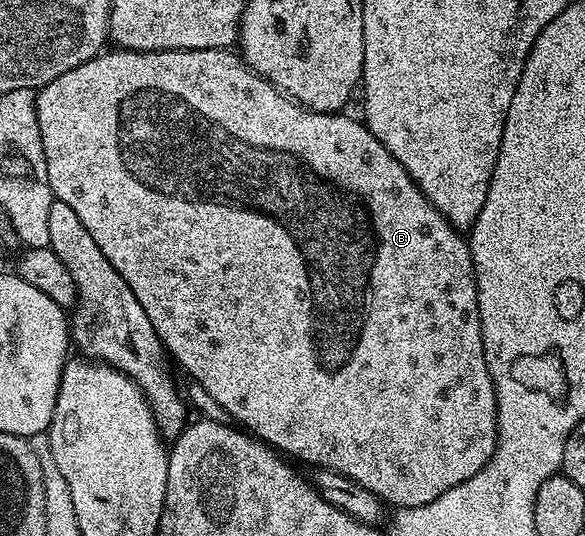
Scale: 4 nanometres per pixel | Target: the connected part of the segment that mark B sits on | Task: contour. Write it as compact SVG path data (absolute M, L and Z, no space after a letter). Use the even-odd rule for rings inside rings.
M111 48L91 58L85 64L77 64L77 68L69 68L69 72L61 72L57 80L49 80L49 84L40 86L35 96L35 107L37 108L37 124L41 128L41 144L45 152L47 179L54 201L69 204L69 208L77 212L77 217L81 219L81 224L85 224L89 236L93 236L97 248L101 248L105 260L109 260L109 264L113 264L113 268L121 272L121 280L125 280L125 284L133 288L133 296L137 296L137 304L145 308L145 316L149 316L149 324L153 324L157 336L162 340L163 349L174 361L175 358L179 361L180 368L191 377L190 381L194 385L205 388L205 392L209 392L209 396L213 396L213 400L217 400L217 404L225 408L228 417L244 431L266 442L268 446L278 450L288 459L300 458L301 461L308 462L311 468L332 470L361 484L361 488L369 488L369 492L376 494L384 503L392 502L392 507L395 508L429 504L437 500L441 492L449 492L449 488L457 488L457 484L477 476L477 472L481 472L481 468L489 464L497 444L497 396L495 385L489 376L489 368L485 364L485 348L477 308L475 265L471 259L468 239L449 224L446 216L424 196L419 185L409 176L409 172L401 168L401 164L385 148L385 144L381 144L381 140L377 140L377 136L373 136L373 132L369 132L369 128L358 117L350 118L347 112L326 114L316 110L307 110L286 94L281 93L273 83L262 78L256 70L250 70L238 53L230 49L218 50L217 48L204 50ZM181 246L193 246L193 256L203 266L185 266L187 252Z

